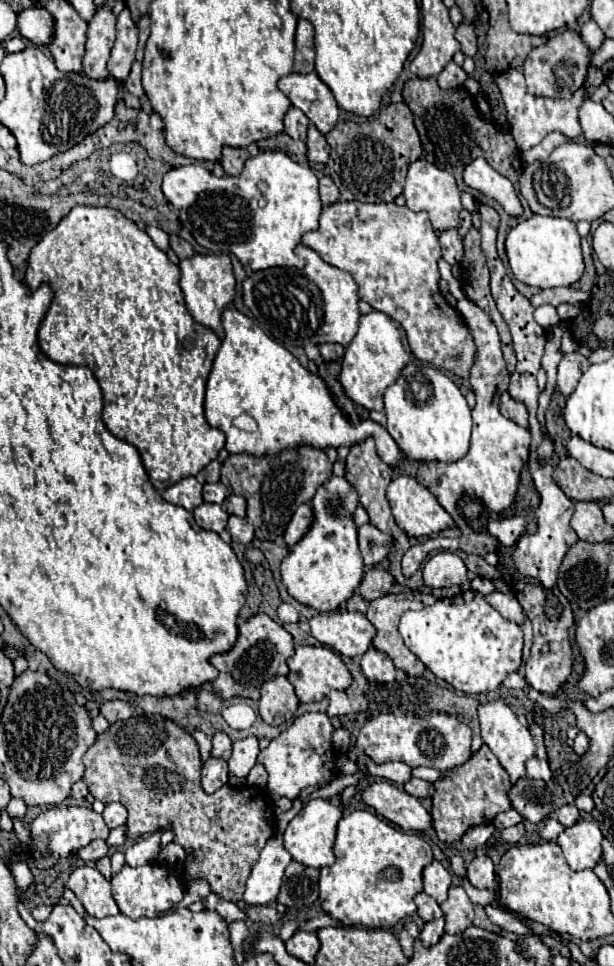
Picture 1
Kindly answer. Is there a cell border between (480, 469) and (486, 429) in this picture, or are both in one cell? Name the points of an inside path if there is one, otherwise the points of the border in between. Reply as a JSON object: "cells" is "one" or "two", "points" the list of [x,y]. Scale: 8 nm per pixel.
{"cells":"one","points":[[488,449]]}

